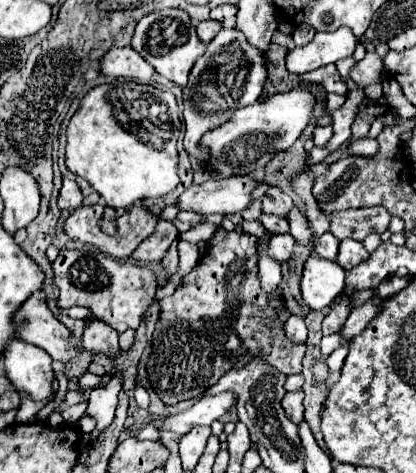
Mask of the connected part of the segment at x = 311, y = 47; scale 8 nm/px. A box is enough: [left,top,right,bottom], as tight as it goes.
[286,28,354,74]

